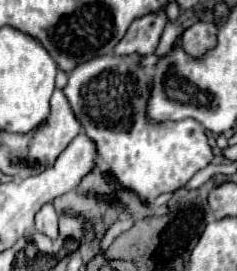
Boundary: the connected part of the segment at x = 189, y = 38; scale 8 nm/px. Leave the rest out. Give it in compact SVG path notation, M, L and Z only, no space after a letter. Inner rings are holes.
M198 20L184 30L184 34L180 36L180 46L186 54L202 58L208 50L212 50L212 46L216 46L216 34L218 28L212 22Z

